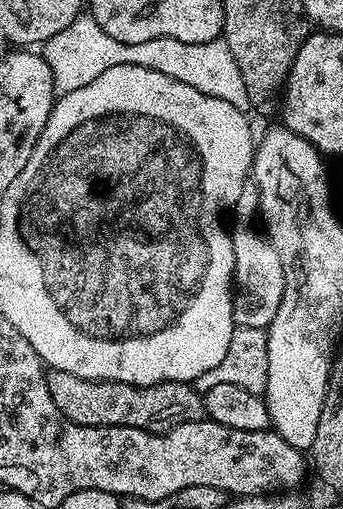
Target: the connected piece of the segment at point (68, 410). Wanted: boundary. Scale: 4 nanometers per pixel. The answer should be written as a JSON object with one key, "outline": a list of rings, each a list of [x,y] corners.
{"outline":[[[50,369],[46,374],[46,382],[48,383],[48,393],[52,395],[52,403],[56,403],[56,407],[68,420],[84,427],[136,427],[137,429],[147,429],[149,433],[167,433],[168,430],[180,427],[184,423],[196,423],[206,417],[206,403],[203,394],[197,393],[193,384],[184,381],[161,381],[155,385],[129,385],[128,383],[120,383],[119,381],[82,379],[80,375],[70,375],[68,371]]]}

